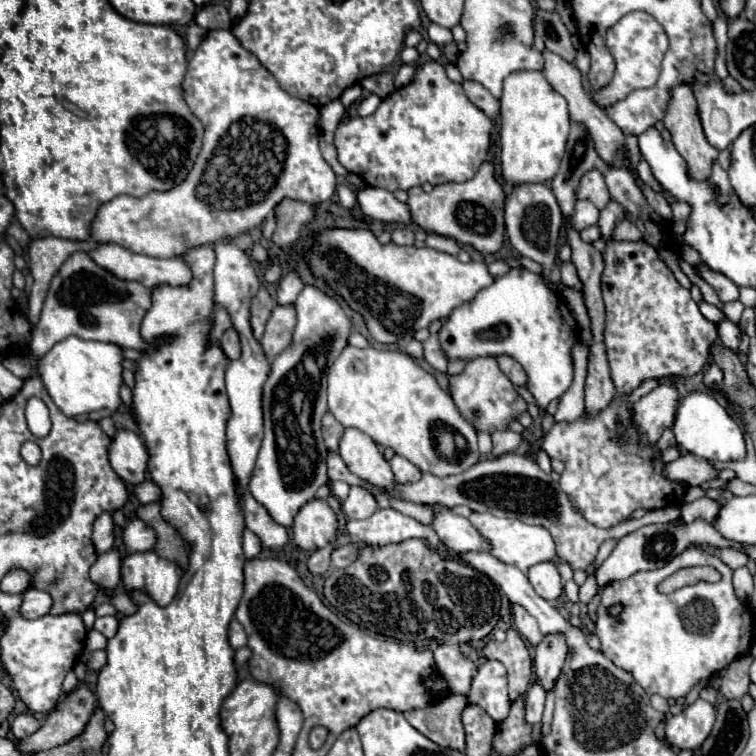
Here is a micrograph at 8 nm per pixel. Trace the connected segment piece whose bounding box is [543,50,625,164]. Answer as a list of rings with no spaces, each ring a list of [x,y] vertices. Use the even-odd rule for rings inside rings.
[[[545,50],[543,52],[543,58],[545,58],[545,68],[543,68],[543,74],[547,78],[547,82],[553,86],[553,90],[557,90],[569,104],[569,116],[571,116],[571,122],[575,124],[581,124],[585,126],[585,130],[591,134],[591,140],[595,144],[595,150],[597,154],[601,156],[601,160],[605,164],[613,164],[615,162],[615,150],[619,150],[625,142],[625,136],[623,132],[617,128],[617,124],[613,124],[607,116],[605,110],[601,110],[593,100],[591,100],[591,94],[587,92],[585,84],[583,84],[583,74],[579,72],[579,68],[575,68],[573,64],[565,62],[561,56]]]

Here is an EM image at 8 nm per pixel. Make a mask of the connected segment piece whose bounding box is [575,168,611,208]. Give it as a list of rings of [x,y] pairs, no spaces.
[[[589,170],[583,174],[579,186],[577,186],[577,192],[575,192],[577,198],[581,200],[591,200],[597,208],[603,208],[605,206],[605,200],[609,200],[609,190],[605,188],[605,180],[603,180],[603,174],[599,170]]]

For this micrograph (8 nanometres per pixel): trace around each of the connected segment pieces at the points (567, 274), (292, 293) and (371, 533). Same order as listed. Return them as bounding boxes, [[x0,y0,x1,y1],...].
[[561,260,583,290],[277,272,303,306],[347,508,441,548]]

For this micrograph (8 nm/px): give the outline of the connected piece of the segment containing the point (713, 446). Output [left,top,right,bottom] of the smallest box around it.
[673,392,747,460]

